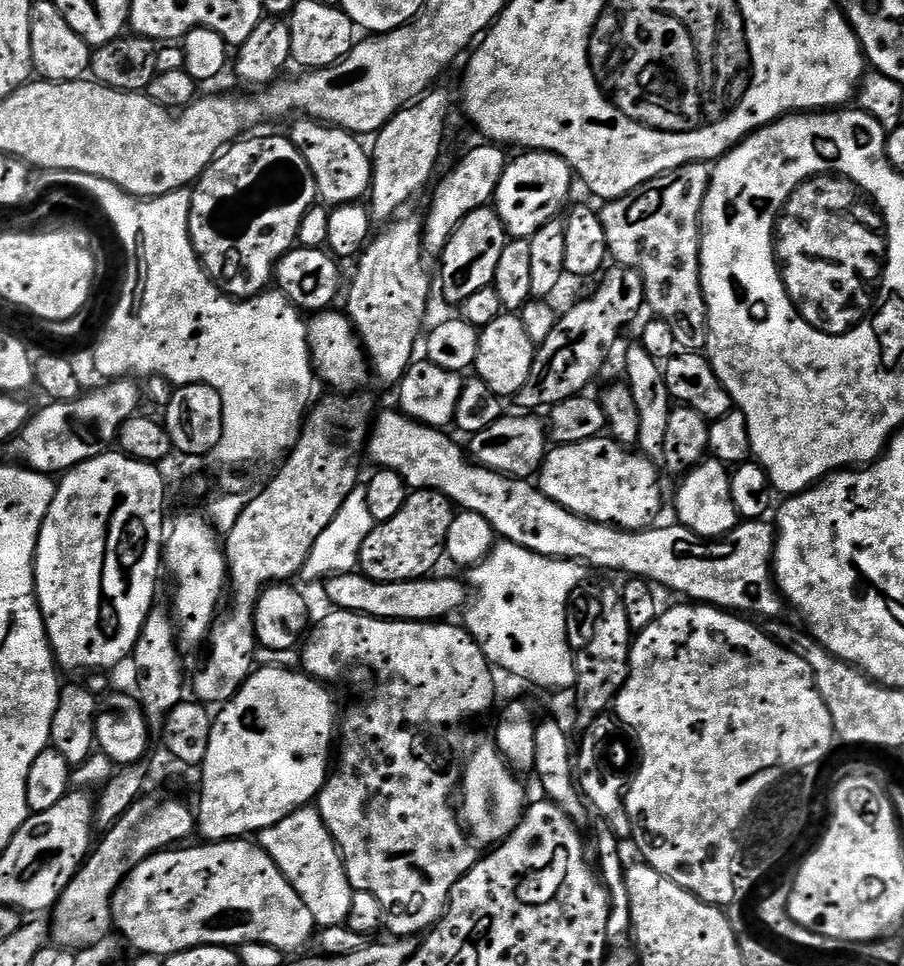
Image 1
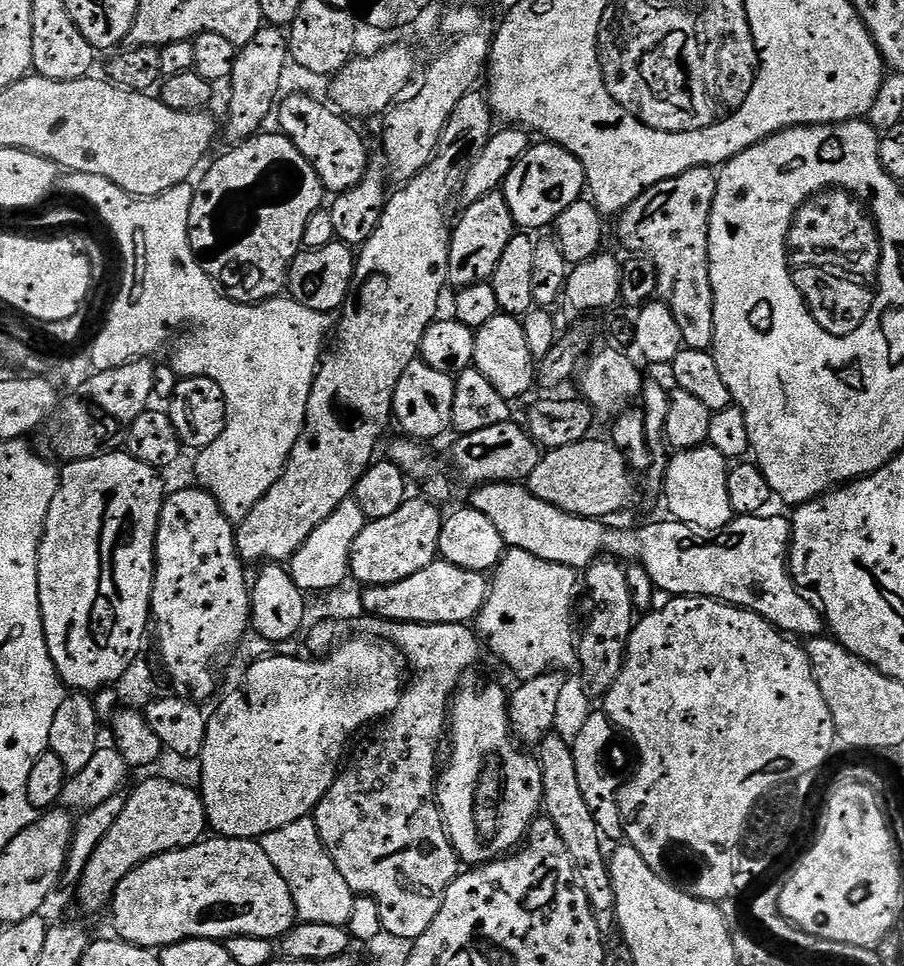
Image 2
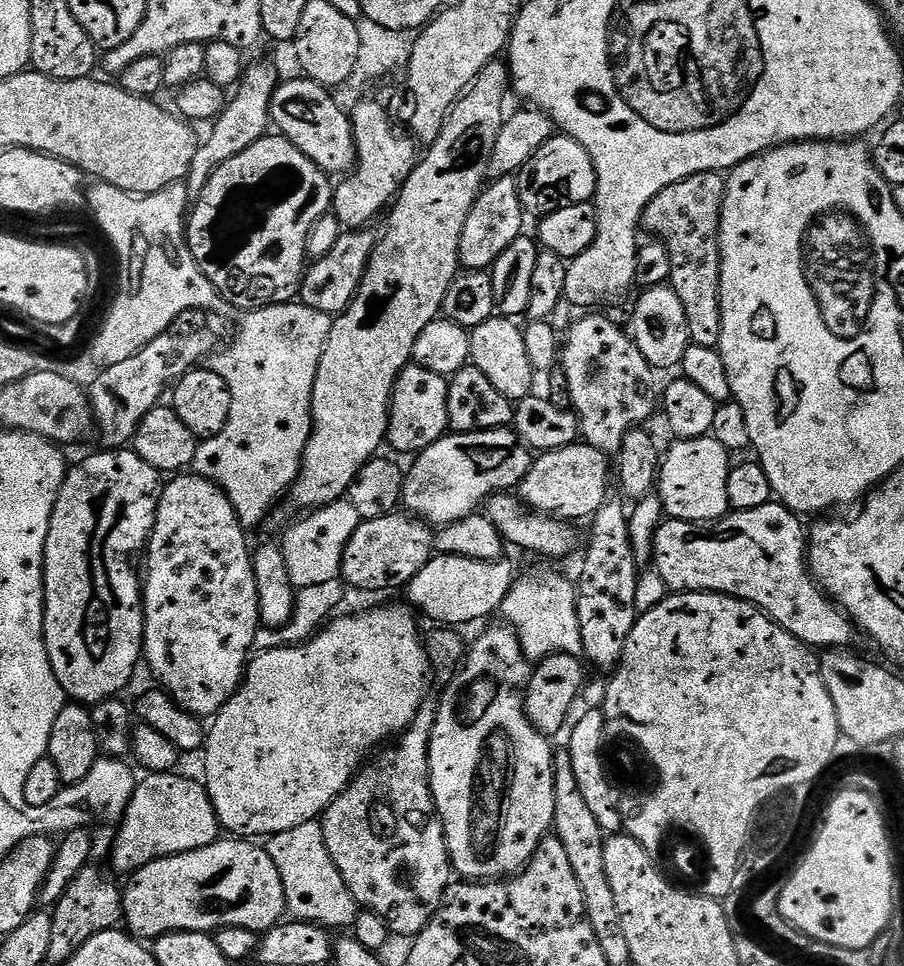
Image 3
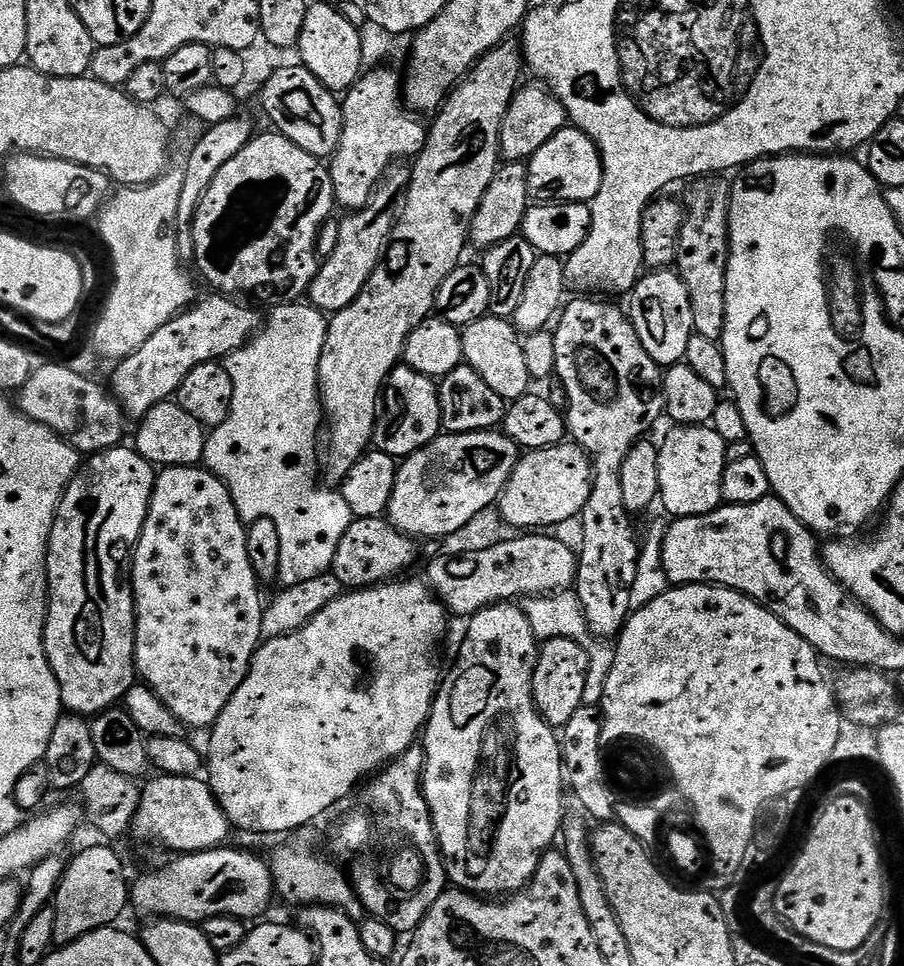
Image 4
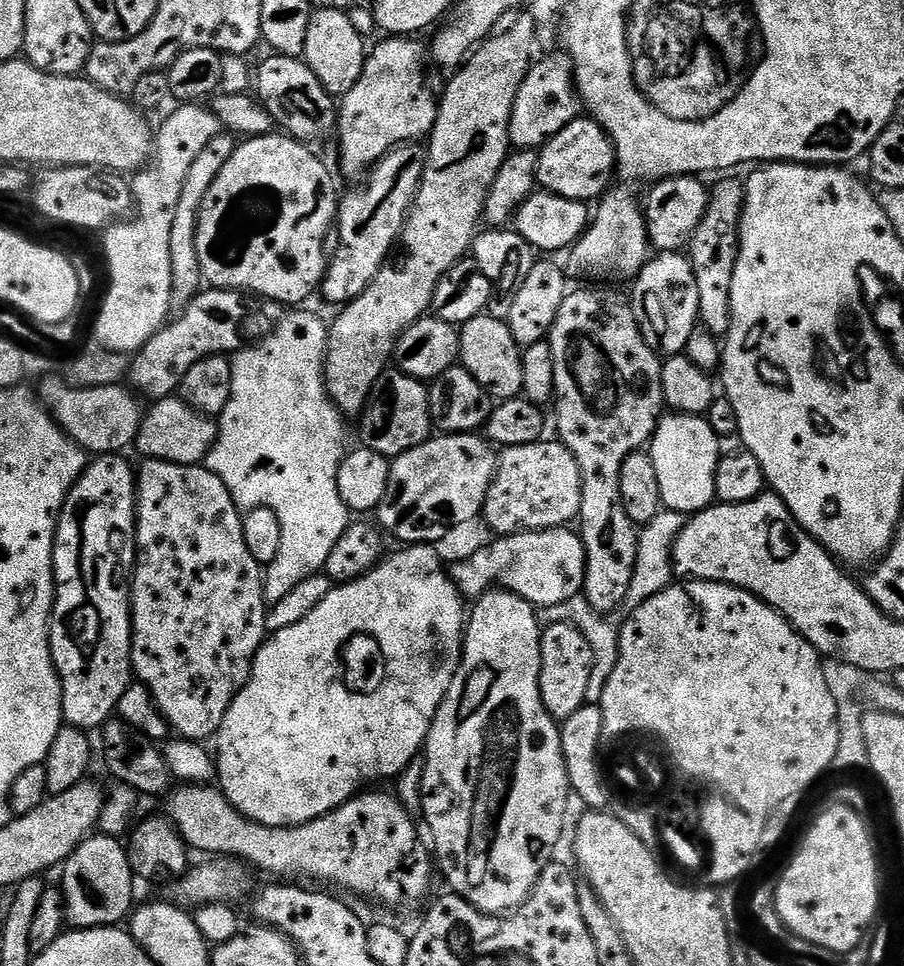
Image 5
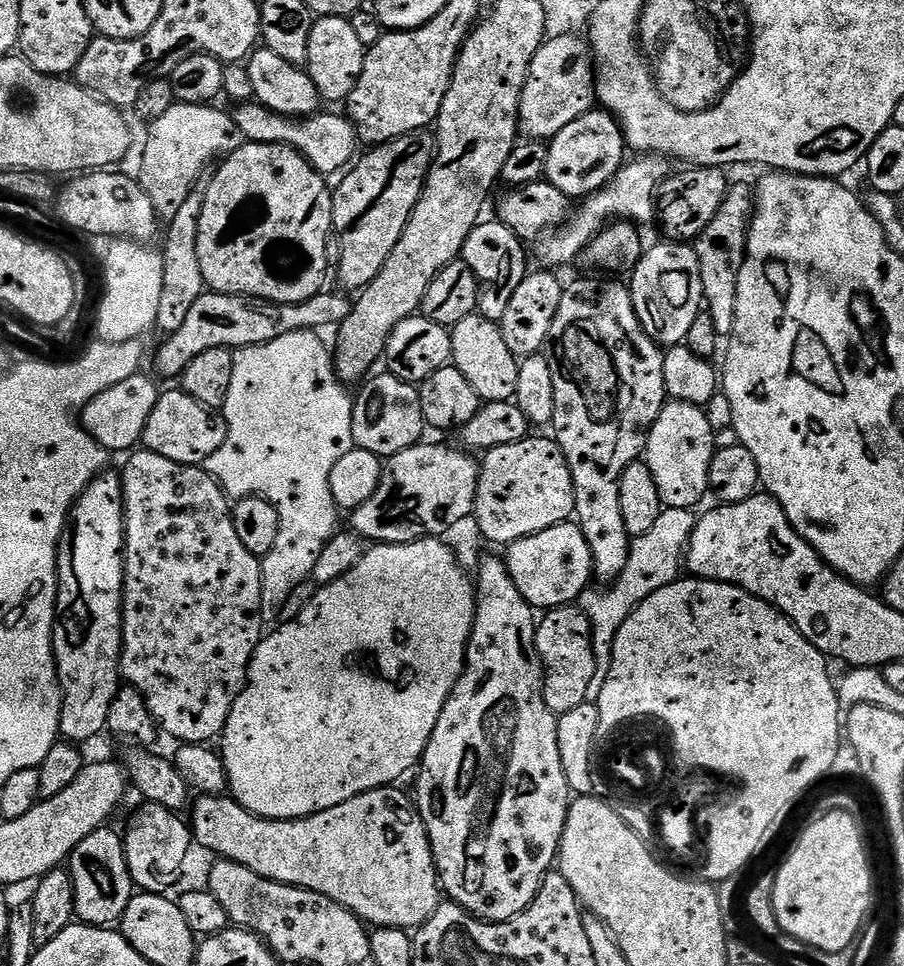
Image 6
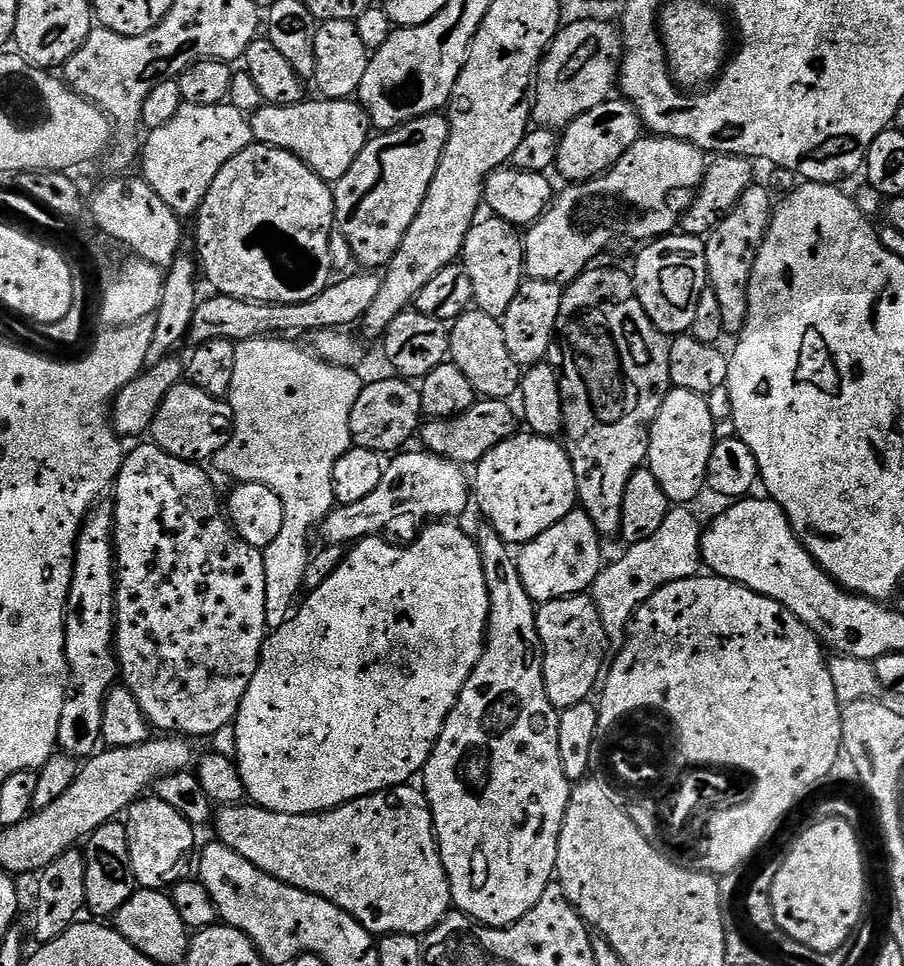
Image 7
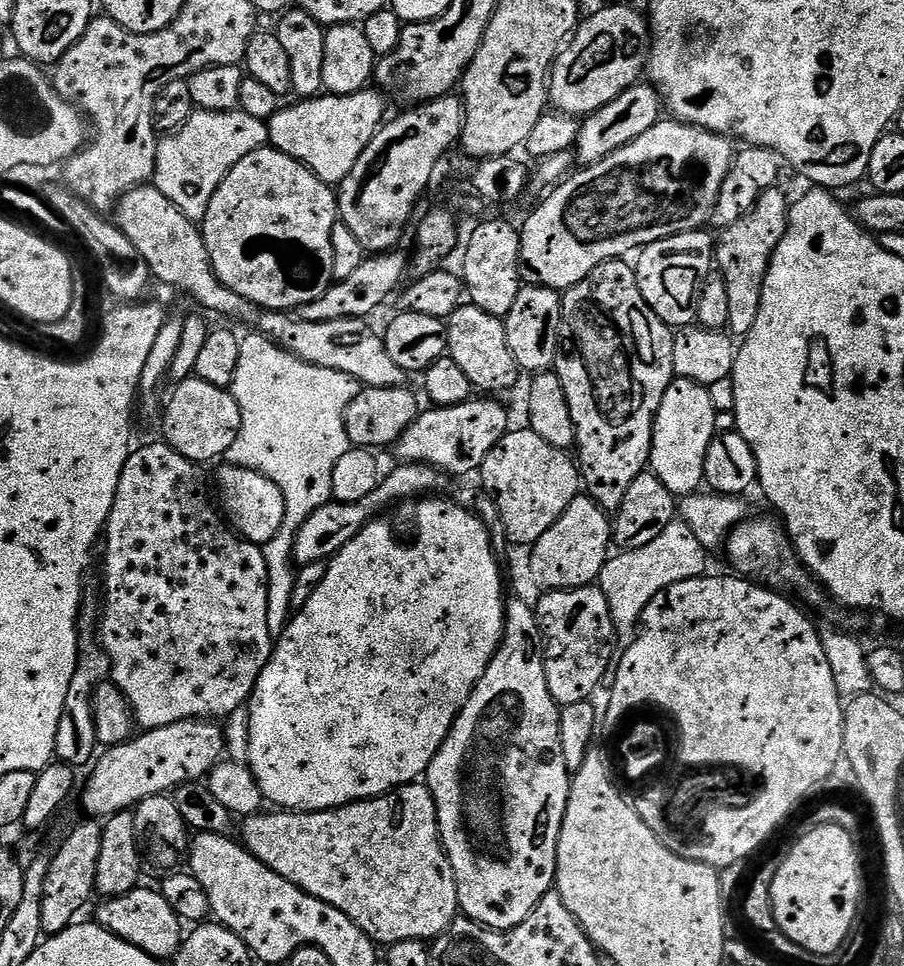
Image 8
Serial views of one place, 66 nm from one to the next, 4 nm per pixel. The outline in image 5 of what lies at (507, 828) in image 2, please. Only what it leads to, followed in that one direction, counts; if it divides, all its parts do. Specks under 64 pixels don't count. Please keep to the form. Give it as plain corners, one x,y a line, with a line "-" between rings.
493,587
491,592
484,592
482,595
475,597
473,606
466,616
466,627
464,630
464,653
460,656
460,665
454,674
454,678
450,682
450,690
446,690
446,698
442,698
442,706
438,706
434,722
428,731
428,743
426,745
426,755
423,757
422,763
424,765
424,777
420,783
420,794
422,797
422,813
424,812
424,820
428,823
428,828
432,831
432,840
430,836
430,844
434,849
434,860
438,865
438,872
448,879
448,884
455,895
460,896
463,900
468,900
472,905
478,909
479,912
484,912
488,916
499,916
501,914
511,913
513,910
521,907
524,901
534,890
534,886
538,882
538,878
542,874
542,870
547,864
553,863
556,852
556,847
560,844
560,835
564,832
564,815
568,812
568,796
570,800
570,789
568,786
568,771
566,770
566,762
562,754
562,738
560,737
561,725
556,719
546,710
546,706
542,702
542,690
540,689
540,667
542,666
542,650
540,649
540,633
542,631
542,620
538,615
537,609
530,602
526,602
518,594
508,592
504,588

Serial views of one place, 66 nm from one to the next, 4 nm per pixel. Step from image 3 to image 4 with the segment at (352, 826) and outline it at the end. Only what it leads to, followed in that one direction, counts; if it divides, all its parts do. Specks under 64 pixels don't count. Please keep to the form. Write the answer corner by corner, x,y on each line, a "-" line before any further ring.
410,747
391,764
379,769
363,785
363,788
365,787
365,806
363,805
363,807
373,817
384,816
385,826
390,831
397,832
400,836
405,836
408,839
405,841
424,858
424,880
415,892
400,898
404,900
395,900
392,897
394,895
393,889
386,883
385,877
383,880
376,873
374,865
357,859
355,861
357,864
353,866
352,872
350,871
352,886
356,890
356,896
362,902
365,913
373,920
386,922
386,926
390,926
390,930
394,930
397,934
415,932
416,927
426,918
430,906
434,906
434,902
438,902
438,898
445,892
446,885
449,883
448,872
444,869
444,862
436,843
436,831
434,830
432,815
422,791
424,757
423,747

